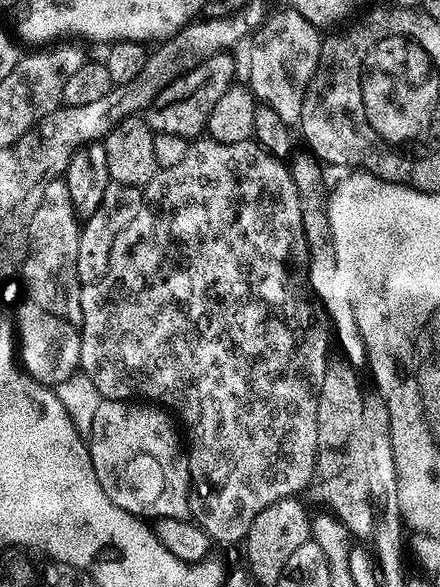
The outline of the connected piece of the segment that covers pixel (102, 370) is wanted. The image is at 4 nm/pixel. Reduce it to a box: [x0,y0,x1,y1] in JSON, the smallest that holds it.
[78,136,330,544]

